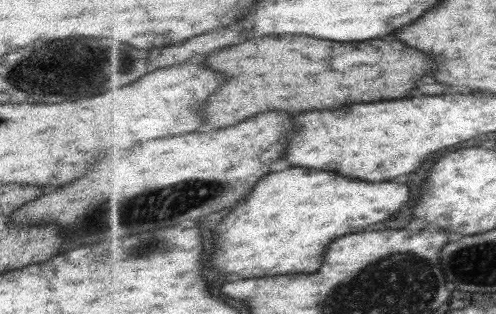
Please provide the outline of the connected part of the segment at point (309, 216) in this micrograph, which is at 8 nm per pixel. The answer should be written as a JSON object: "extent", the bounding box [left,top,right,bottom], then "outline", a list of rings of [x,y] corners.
{"extent":[213,167,411,277],"outline":[[[295,167],[261,179],[253,195],[227,217],[215,235],[219,243],[213,265],[227,275],[273,277],[315,273],[325,261],[327,247],[349,233],[387,221],[411,201],[411,187],[401,183],[369,183],[333,171]]]}

